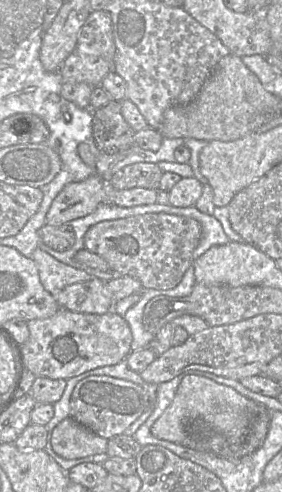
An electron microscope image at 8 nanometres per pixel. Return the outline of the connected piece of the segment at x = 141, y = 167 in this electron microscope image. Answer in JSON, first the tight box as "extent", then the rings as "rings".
{"extent":[109,162,162,190],"rings":[[[140,162],[127,165],[117,171],[109,184],[117,190],[131,188],[158,190],[162,174],[157,163]]]}

